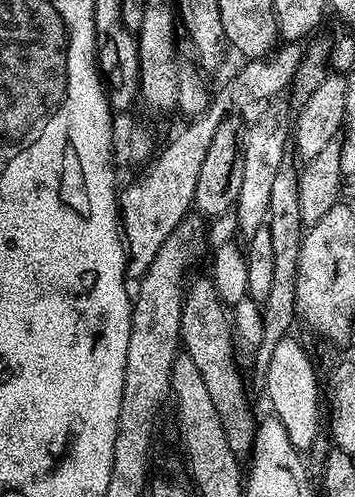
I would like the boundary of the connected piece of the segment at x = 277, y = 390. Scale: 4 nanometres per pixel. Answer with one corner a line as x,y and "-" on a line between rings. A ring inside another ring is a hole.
287,334
283,340
276,342
264,380
266,396
270,399
269,411
284,426
284,434
288,434
292,446
303,454
309,453
309,448
318,438
318,372
305,346
293,340
293,335

